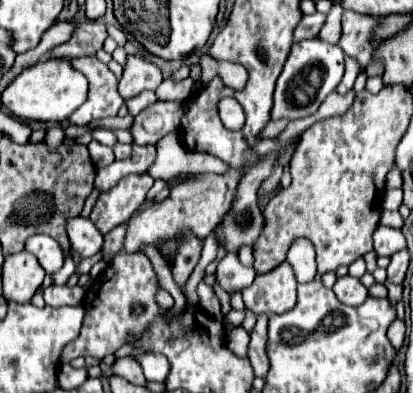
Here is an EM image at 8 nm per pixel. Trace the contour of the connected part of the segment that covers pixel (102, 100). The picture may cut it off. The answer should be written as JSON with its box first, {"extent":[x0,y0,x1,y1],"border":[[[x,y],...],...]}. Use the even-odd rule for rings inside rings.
{"extent":[69,57,125,125],"border":[[[75,57],[71,67],[81,71],[89,79],[87,101],[69,115],[71,125],[87,125],[93,119],[115,117],[119,107],[125,103],[117,93],[117,77],[97,57]]]}

